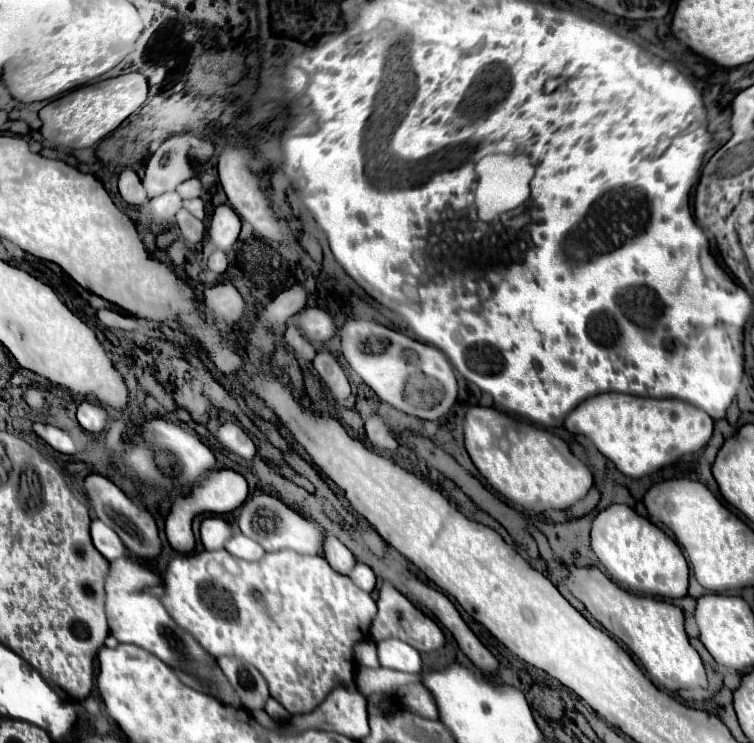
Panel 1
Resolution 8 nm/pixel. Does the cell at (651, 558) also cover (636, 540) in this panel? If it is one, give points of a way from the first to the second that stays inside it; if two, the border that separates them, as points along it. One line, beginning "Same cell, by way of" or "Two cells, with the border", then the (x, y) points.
Same cell, by way of (649, 549), (642, 544)

